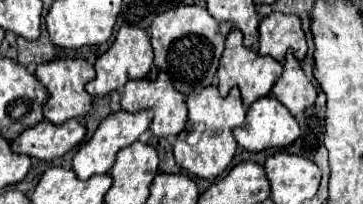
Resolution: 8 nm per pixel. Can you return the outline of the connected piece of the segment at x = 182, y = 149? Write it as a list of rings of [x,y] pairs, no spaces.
[[[206,86],[200,92],[192,92],[186,100],[188,104],[188,124],[204,124],[204,132],[198,140],[198,144],[186,144],[184,140],[178,140],[174,144],[174,156],[176,162],[188,172],[198,178],[216,178],[220,176],[228,164],[232,162],[232,156],[236,152],[236,140],[232,136],[232,130],[240,124],[244,124],[246,106],[242,104],[242,96],[238,88],[232,88],[228,96],[220,96],[216,86]]]

